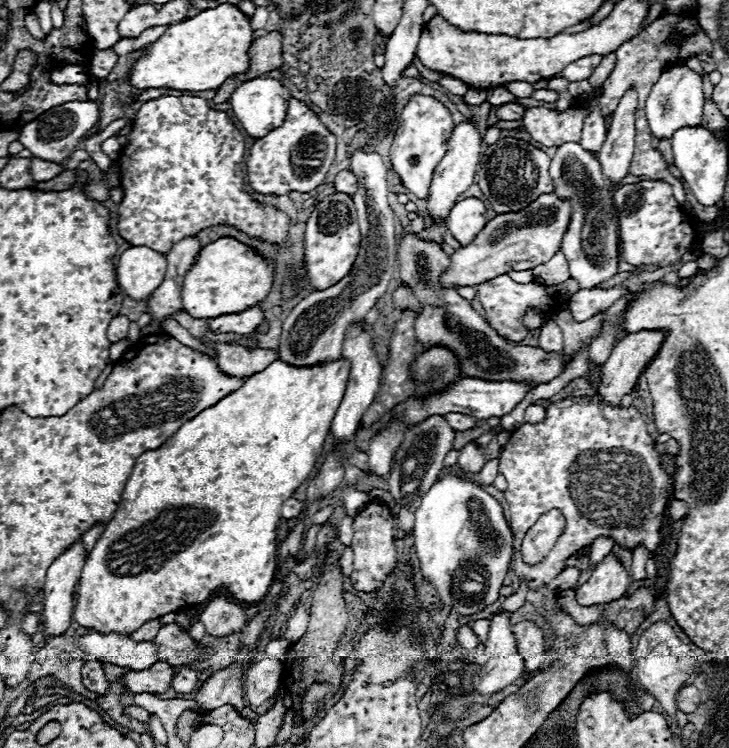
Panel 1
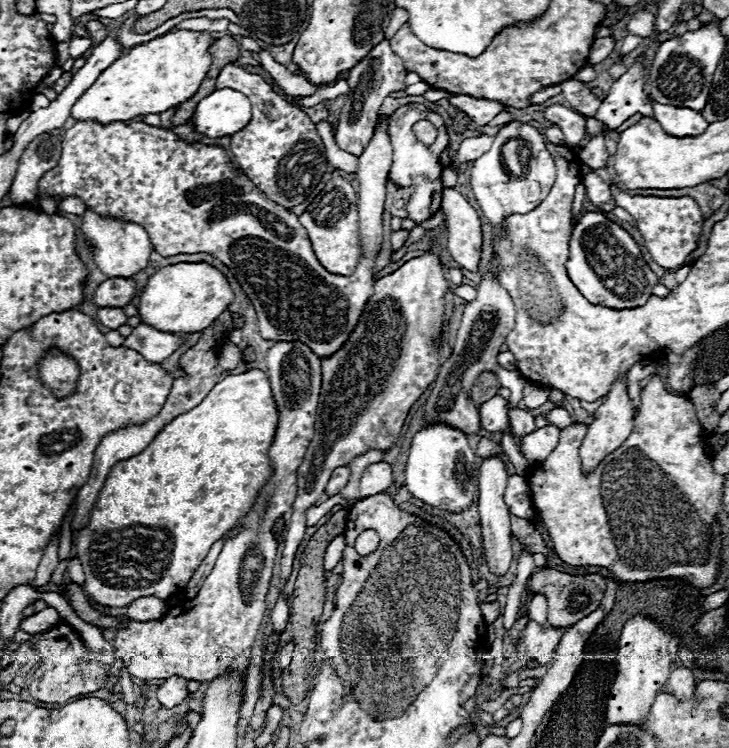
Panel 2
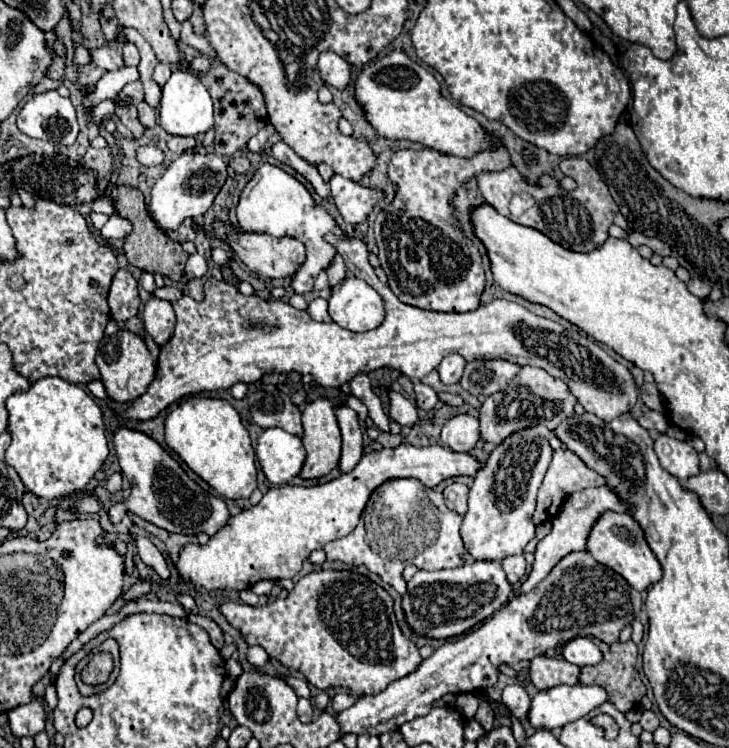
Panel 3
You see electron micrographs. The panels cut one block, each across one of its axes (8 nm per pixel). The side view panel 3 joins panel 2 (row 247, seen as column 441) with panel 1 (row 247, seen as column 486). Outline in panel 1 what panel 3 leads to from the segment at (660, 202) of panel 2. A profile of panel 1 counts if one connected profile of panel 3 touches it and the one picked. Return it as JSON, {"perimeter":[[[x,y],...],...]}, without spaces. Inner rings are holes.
{"perimeter":[[[642,180],[636,184],[624,184],[614,192],[614,204],[618,208],[618,238],[620,258],[632,266],[642,264],[678,264],[682,254],[694,240],[694,228],[688,222],[686,212],[672,196],[670,184],[662,180]]]}

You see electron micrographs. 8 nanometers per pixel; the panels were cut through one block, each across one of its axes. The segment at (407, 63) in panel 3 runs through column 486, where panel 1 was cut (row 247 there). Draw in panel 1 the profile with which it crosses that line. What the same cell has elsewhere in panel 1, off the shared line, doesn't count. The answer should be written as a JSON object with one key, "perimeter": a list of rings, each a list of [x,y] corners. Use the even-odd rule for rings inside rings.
{"perimeter":[[[146,246],[128,248],[116,264],[118,286],[136,302],[146,302],[162,284],[166,274],[166,256]]]}

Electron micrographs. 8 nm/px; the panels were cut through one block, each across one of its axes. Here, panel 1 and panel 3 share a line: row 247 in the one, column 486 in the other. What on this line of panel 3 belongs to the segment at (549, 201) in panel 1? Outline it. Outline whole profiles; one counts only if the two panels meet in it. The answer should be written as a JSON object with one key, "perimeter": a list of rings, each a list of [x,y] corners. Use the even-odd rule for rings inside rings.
{"perimeter":[[[544,426],[516,432],[492,450],[486,466],[476,474],[468,494],[468,512],[462,522],[464,548],[474,560],[504,560],[522,554],[534,538],[536,526],[532,514],[536,510],[536,496],[552,458],[548,438],[550,432]]]}

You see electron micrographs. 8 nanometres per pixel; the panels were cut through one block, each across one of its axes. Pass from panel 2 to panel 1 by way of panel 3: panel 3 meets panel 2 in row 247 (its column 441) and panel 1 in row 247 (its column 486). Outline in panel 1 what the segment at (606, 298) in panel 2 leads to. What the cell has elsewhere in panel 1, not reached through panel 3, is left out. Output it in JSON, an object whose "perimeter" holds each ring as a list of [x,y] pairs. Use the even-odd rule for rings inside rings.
{"perimeter":[[[578,142],[560,144],[548,172],[554,182],[554,192],[562,200],[568,198],[572,202],[572,218],[560,248],[568,260],[570,276],[580,282],[580,288],[594,288],[618,272],[618,212],[612,202],[612,192],[604,182],[600,162]]]}

